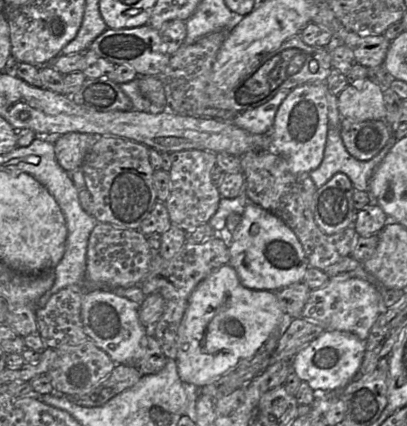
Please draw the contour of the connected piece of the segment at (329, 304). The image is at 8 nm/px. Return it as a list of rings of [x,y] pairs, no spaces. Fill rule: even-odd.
[[[331,278],[315,289],[311,289],[300,317],[321,325],[325,330],[347,331],[366,342],[370,329],[386,308],[376,288],[360,278]]]

